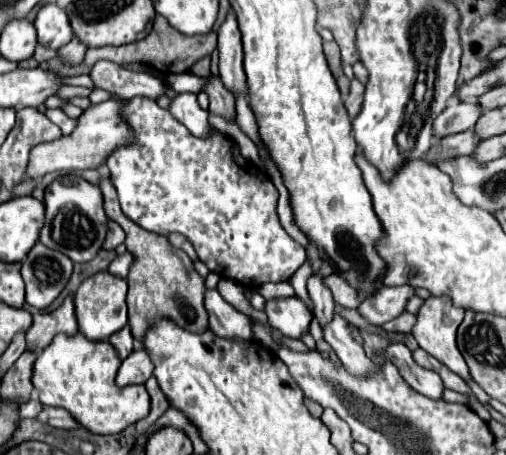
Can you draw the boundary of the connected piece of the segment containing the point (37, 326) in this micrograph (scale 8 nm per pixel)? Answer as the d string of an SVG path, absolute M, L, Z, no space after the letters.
M68 295L56 311L34 315L32 327L26 333L28 351L40 353L50 345L54 335L58 333L74 335L76 331L78 331L78 323L74 315L74 301L72 301L72 295Z

